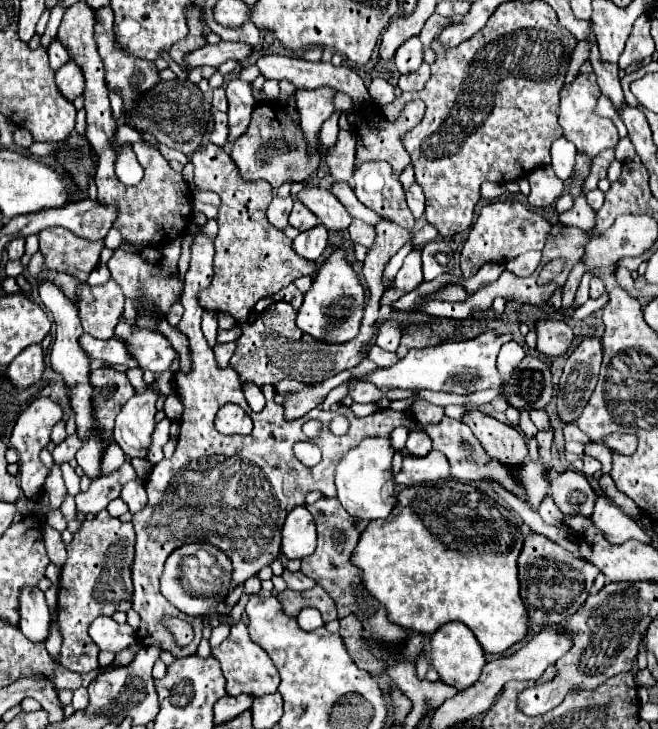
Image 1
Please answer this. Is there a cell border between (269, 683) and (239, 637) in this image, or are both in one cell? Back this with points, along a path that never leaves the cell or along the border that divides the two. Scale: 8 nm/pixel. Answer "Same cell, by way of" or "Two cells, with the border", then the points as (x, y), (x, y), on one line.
Same cell, by way of (253, 661)

